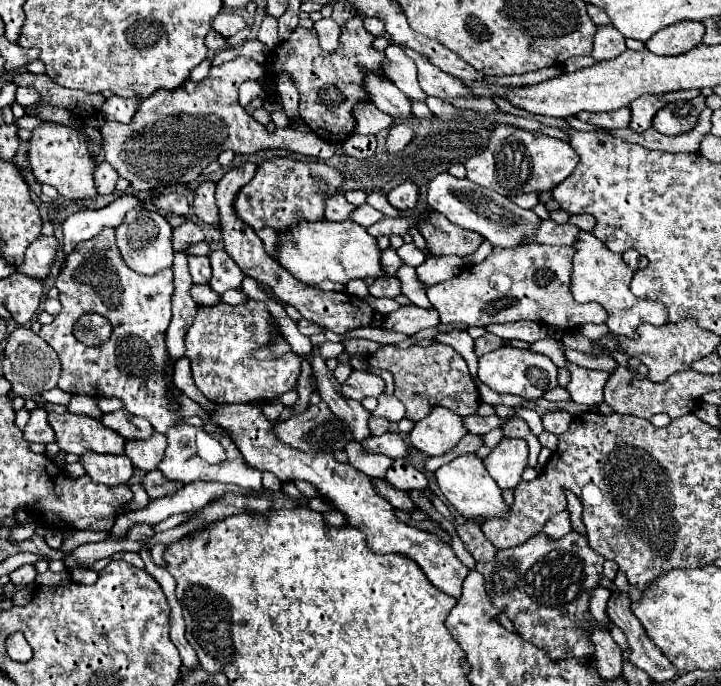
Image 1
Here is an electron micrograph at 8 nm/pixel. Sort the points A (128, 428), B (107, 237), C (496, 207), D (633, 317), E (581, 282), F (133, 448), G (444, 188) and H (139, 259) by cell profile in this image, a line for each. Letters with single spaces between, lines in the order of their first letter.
A
B
C G
D E
F
H

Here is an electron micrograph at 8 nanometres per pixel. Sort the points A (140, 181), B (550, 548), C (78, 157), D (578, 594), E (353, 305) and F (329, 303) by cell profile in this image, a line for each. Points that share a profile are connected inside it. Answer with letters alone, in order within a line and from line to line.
A
B D
C
E F

